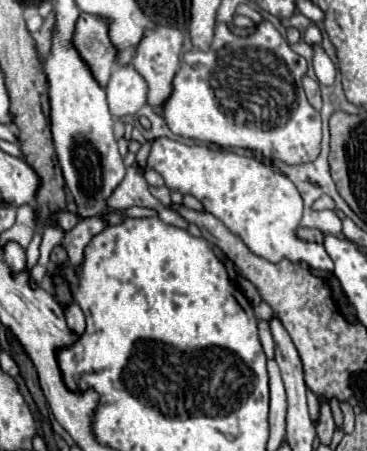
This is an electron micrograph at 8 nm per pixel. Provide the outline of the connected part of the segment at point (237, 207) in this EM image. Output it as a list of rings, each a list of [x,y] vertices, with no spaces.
[[[157,138],[153,142],[147,166],[165,178],[167,188],[199,198],[205,210],[215,214],[233,234],[241,236],[253,254],[269,262],[287,258],[293,262],[307,262],[317,270],[333,270],[333,260],[321,244],[305,244],[295,238],[303,214],[303,200],[295,184],[273,168],[233,152],[221,154],[205,146],[185,146],[169,138]]]

